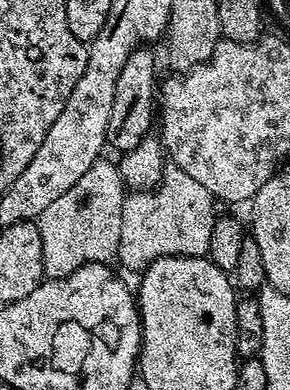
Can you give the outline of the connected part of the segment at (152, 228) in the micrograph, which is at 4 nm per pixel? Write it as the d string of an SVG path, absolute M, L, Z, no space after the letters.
M166 166L162 170L161 180L152 189L134 190L126 194L120 213L121 227L116 256L118 262L121 261L129 269L141 271L155 258L206 256L210 247L211 227L216 221L213 205L215 206L215 199L203 183L177 166Z

